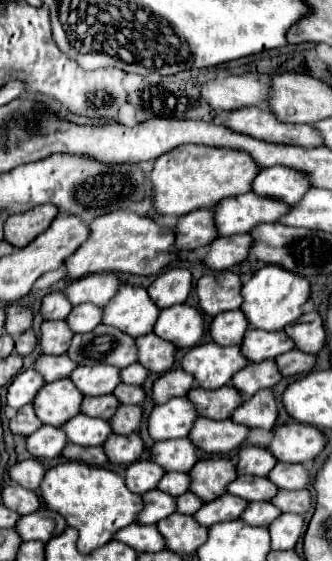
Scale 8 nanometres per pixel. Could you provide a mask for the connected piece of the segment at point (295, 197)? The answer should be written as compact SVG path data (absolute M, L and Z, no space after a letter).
M287 167L261 169L253 181L253 191L257 195L283 199L289 205L297 205L309 187L313 185L311 181L307 181L307 177L299 177L295 169L287 169Z

